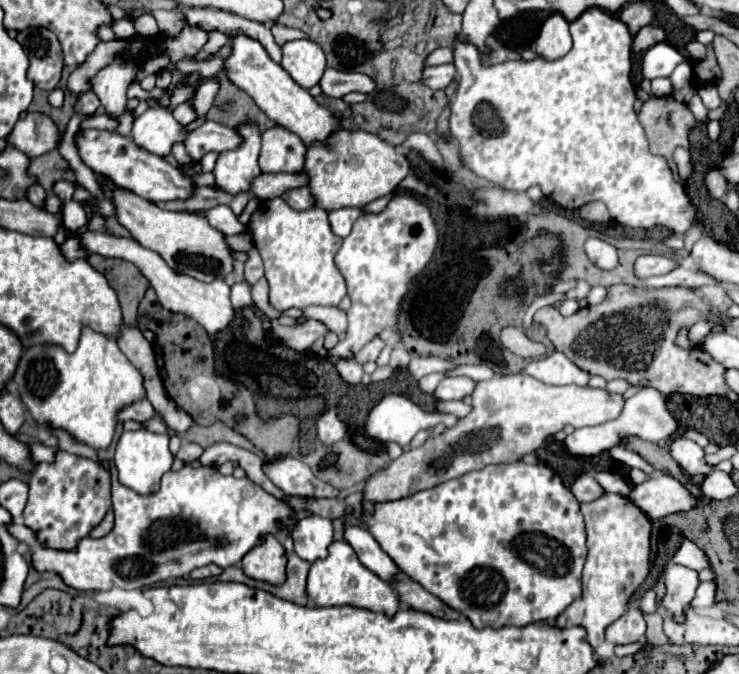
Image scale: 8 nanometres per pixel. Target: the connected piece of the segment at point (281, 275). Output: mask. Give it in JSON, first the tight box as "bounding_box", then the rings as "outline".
{"bounding_box":[248,197,346,311],"outline":[[[282,197],[262,201],[262,205],[256,209],[256,213],[250,217],[248,229],[254,237],[254,247],[258,249],[264,269],[266,269],[266,279],[270,285],[270,305],[278,311],[288,309],[288,307],[298,307],[306,309],[310,305],[338,305],[340,299],[346,295],[346,283],[340,271],[334,265],[334,255],[338,253],[342,239],[336,237],[330,229],[328,223],[328,213],[320,207],[314,207],[312,211],[296,211]]]}

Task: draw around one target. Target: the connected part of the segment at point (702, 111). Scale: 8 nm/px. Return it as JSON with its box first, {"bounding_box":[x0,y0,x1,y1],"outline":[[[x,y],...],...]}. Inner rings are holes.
{"bounding_box":[689,93,710,123],"outline":[[[698,93],[694,95],[694,97],[690,100],[689,109],[693,113],[694,117],[700,122],[704,121],[704,123],[709,123],[710,120],[707,117],[707,109],[705,108],[704,104],[702,103],[702,100],[700,99]]]}

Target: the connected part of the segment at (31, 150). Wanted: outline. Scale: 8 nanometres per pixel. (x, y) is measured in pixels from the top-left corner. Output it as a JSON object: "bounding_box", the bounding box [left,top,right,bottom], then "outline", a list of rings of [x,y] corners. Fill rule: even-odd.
{"bounding_box":[8,113,62,159],"outline":[[[26,113],[18,119],[8,141],[30,159],[46,155],[62,145],[58,125],[44,113]]]}

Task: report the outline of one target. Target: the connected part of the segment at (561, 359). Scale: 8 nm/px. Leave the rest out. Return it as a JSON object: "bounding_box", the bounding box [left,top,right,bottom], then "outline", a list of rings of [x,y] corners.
{"bounding_box":[526,351,590,385],"outline":[[[554,351],[548,357],[528,363],[526,373],[548,385],[588,385],[590,381],[590,373],[584,373],[584,369],[572,365],[572,361],[568,361],[560,351]]]}

